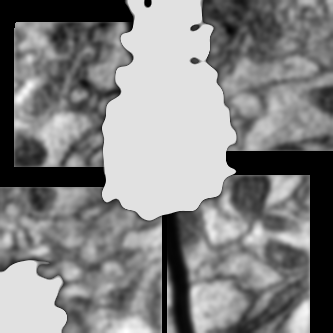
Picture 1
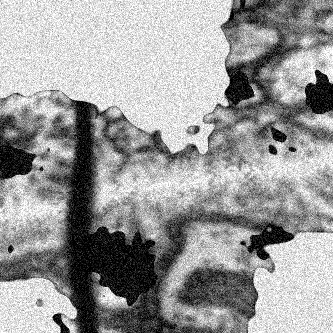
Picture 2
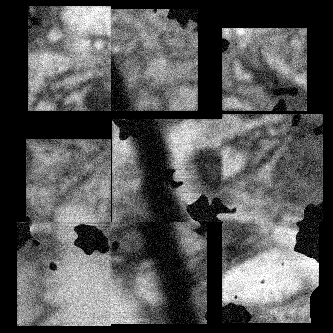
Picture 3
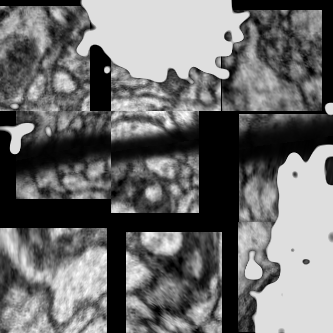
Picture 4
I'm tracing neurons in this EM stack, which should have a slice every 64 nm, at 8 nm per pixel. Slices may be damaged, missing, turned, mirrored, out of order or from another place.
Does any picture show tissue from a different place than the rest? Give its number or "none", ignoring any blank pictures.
2

